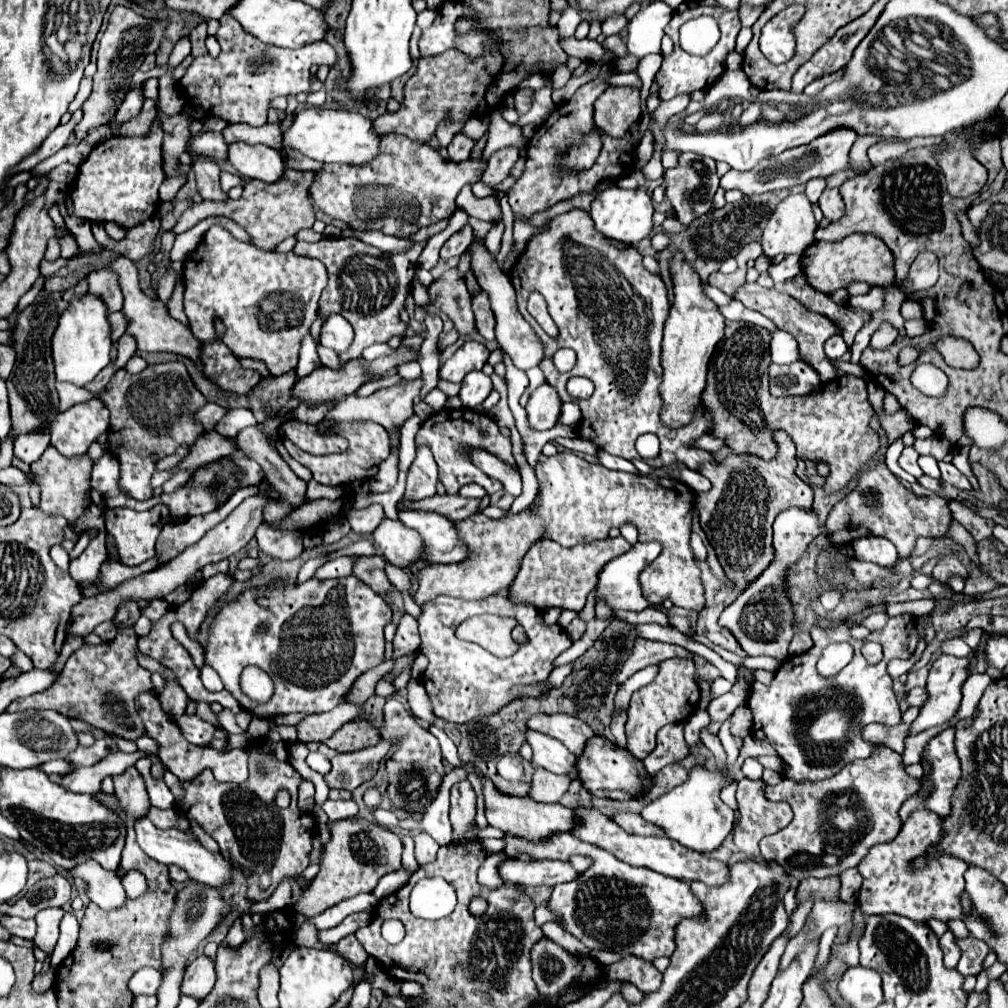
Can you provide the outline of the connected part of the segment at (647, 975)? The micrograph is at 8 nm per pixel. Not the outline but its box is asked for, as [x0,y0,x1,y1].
[606,955,662,993]

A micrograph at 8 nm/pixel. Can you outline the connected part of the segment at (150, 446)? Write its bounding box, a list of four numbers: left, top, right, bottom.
[100,361,206,499]

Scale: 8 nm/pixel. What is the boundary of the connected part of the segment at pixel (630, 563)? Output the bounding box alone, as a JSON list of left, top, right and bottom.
[596,541,662,611]

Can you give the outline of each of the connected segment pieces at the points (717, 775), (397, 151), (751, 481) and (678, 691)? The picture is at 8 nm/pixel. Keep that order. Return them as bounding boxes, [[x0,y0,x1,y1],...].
[[642,765,736,853],[310,135,486,239],[694,435,814,589],[626,657,700,759]]

